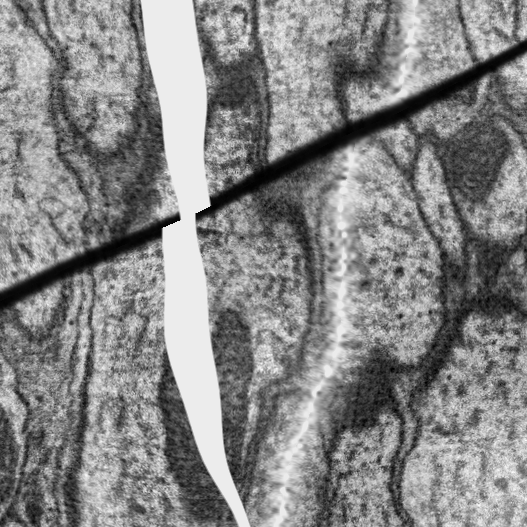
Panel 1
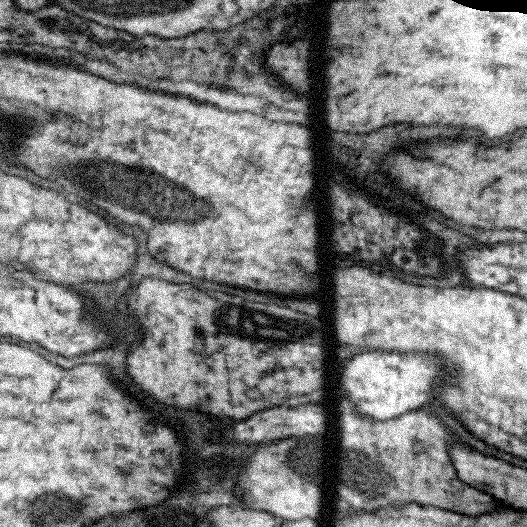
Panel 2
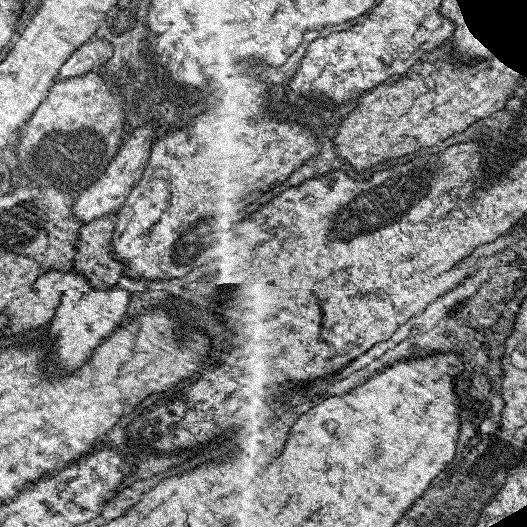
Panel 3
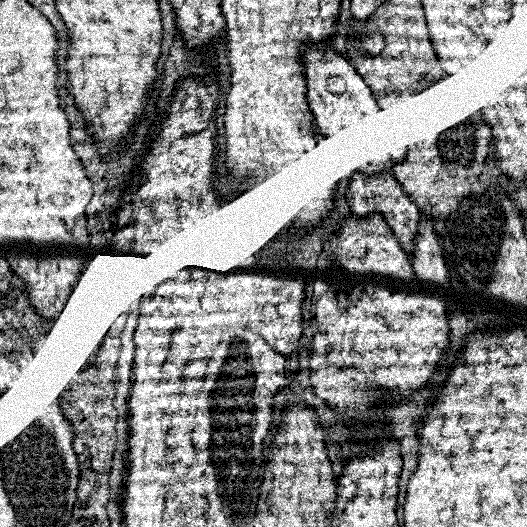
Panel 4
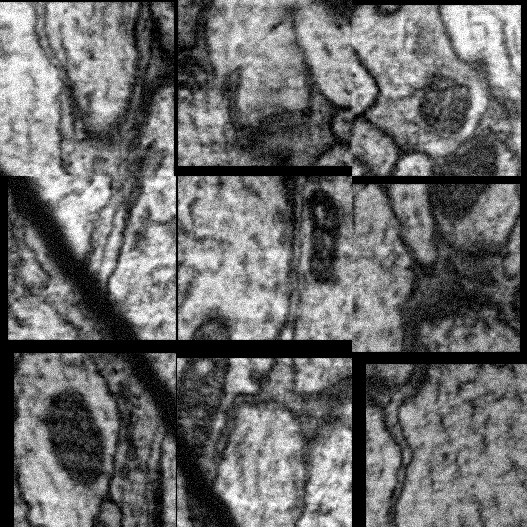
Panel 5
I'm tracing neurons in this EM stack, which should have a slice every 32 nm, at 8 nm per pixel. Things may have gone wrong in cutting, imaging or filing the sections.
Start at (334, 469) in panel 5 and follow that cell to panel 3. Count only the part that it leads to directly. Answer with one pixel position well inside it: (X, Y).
(408, 23)

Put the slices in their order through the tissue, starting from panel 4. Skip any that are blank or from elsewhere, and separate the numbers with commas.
4, 1, 2, 3, 5

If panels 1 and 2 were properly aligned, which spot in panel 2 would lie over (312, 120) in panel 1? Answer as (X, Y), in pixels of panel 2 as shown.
(393, 321)

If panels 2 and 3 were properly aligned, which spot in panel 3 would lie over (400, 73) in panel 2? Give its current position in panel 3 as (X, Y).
(324, 474)

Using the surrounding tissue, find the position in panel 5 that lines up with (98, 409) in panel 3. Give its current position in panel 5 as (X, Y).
(230, 57)

